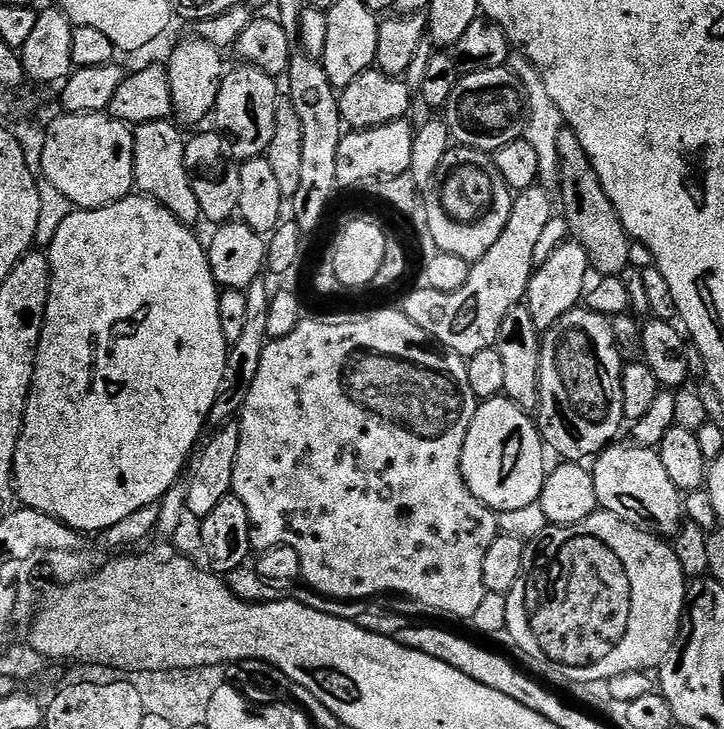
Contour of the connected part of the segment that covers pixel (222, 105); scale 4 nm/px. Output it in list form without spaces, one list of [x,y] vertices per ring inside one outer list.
[[[240,66],[225,71],[224,80],[218,90],[216,111],[214,113],[215,127],[226,137],[230,152],[237,156],[237,161],[243,162],[264,156],[270,142],[274,138],[276,125],[276,109],[282,100],[282,92],[276,89],[277,77],[266,74],[255,66]]]

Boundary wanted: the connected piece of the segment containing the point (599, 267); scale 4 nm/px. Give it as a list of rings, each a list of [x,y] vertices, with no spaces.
[[[565,126],[562,134],[558,134],[558,158],[560,159],[559,191],[564,192],[562,215],[568,223],[571,239],[580,244],[582,250],[586,250],[588,263],[593,273],[600,276],[619,276],[620,273],[628,269],[630,246],[634,241],[622,226],[622,222],[618,218],[618,210],[614,210],[610,198],[606,198],[606,190],[602,190],[602,182],[598,182],[598,174],[586,154],[586,150],[582,148],[582,142],[578,140],[578,134],[574,134],[574,130],[570,127]]]

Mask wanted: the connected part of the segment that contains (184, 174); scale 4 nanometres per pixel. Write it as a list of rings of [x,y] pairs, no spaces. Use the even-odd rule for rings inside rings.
[[[171,119],[155,120],[139,125],[134,132],[134,178],[136,188],[143,195],[151,196],[166,210],[170,210],[183,224],[196,226],[201,223],[198,197],[194,195],[193,173],[188,173],[190,153],[186,136],[172,125]]]

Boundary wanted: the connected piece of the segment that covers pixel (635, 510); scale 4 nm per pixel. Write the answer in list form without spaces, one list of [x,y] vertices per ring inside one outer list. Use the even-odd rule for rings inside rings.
[[[633,442],[620,443],[609,444],[595,457],[593,464],[596,465],[591,465],[597,505],[630,522],[630,526],[638,526],[643,532],[674,538],[686,520],[684,501],[680,489],[670,482],[670,474],[666,474],[666,466],[662,466],[659,451]]]

